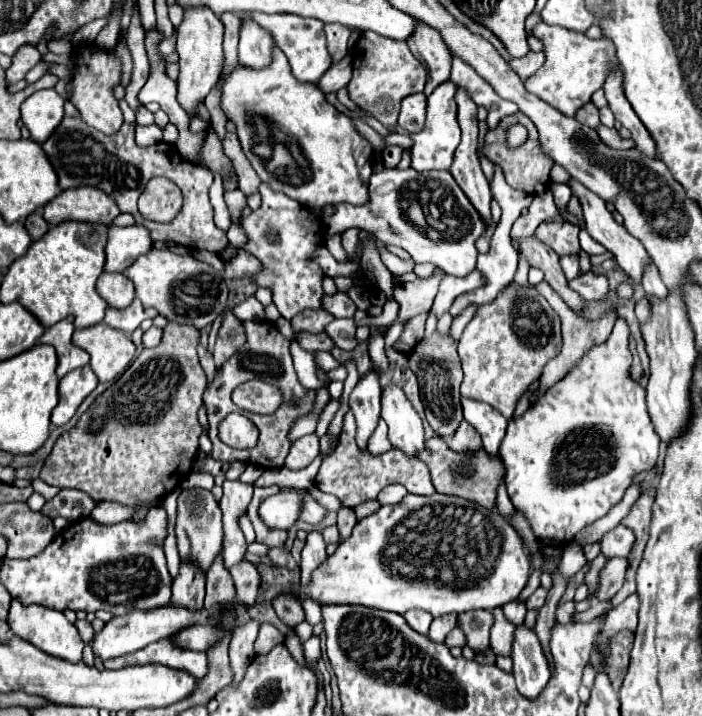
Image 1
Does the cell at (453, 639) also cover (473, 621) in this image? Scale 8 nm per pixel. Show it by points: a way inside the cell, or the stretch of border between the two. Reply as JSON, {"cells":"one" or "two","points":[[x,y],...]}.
{"cells":"two","points":[[457,627],[461,628],[462,632],[464,632],[464,634],[466,635],[467,645]]}

